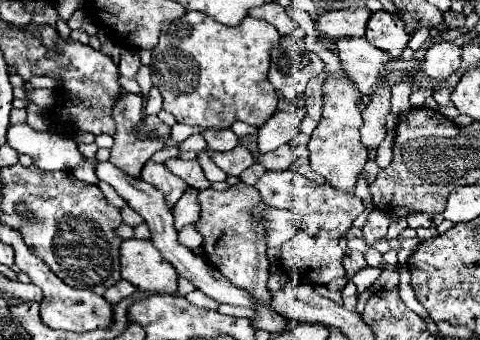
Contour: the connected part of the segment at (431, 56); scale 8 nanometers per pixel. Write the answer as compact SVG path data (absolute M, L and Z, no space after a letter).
M448 41L436 43L428 49L422 71L434 79L448 79L454 71L458 71L462 61L460 55L462 55L462 49L458 45Z

